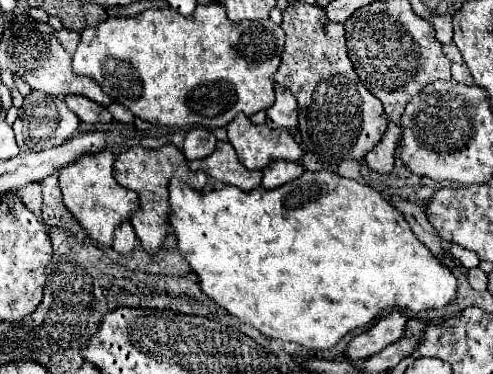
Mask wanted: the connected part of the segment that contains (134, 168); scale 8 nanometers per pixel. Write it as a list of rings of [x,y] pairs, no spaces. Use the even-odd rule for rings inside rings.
[[[172,144],[162,146],[158,150],[146,150],[142,146],[132,146],[126,152],[118,154],[116,164],[114,164],[114,178],[118,180],[118,184],[126,186],[128,190],[138,192],[140,206],[138,206],[138,210],[134,210],[134,214],[130,214],[130,224],[134,226],[136,236],[140,238],[142,246],[150,254],[154,254],[154,250],[160,248],[160,244],[168,232],[168,212],[166,212],[168,210],[168,190],[166,188],[168,188],[168,180],[172,176],[176,176],[184,182],[190,182],[190,186],[196,190],[204,188],[204,184],[206,184],[206,174],[192,172],[188,168],[184,154]]]

